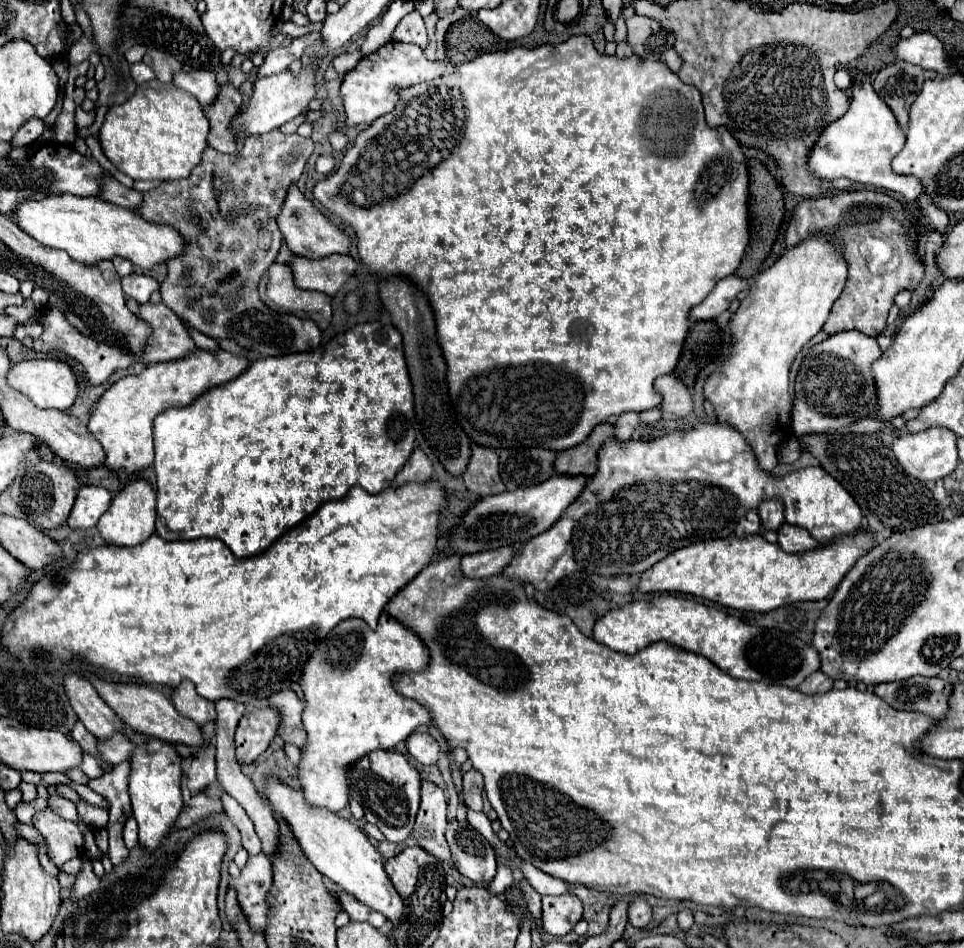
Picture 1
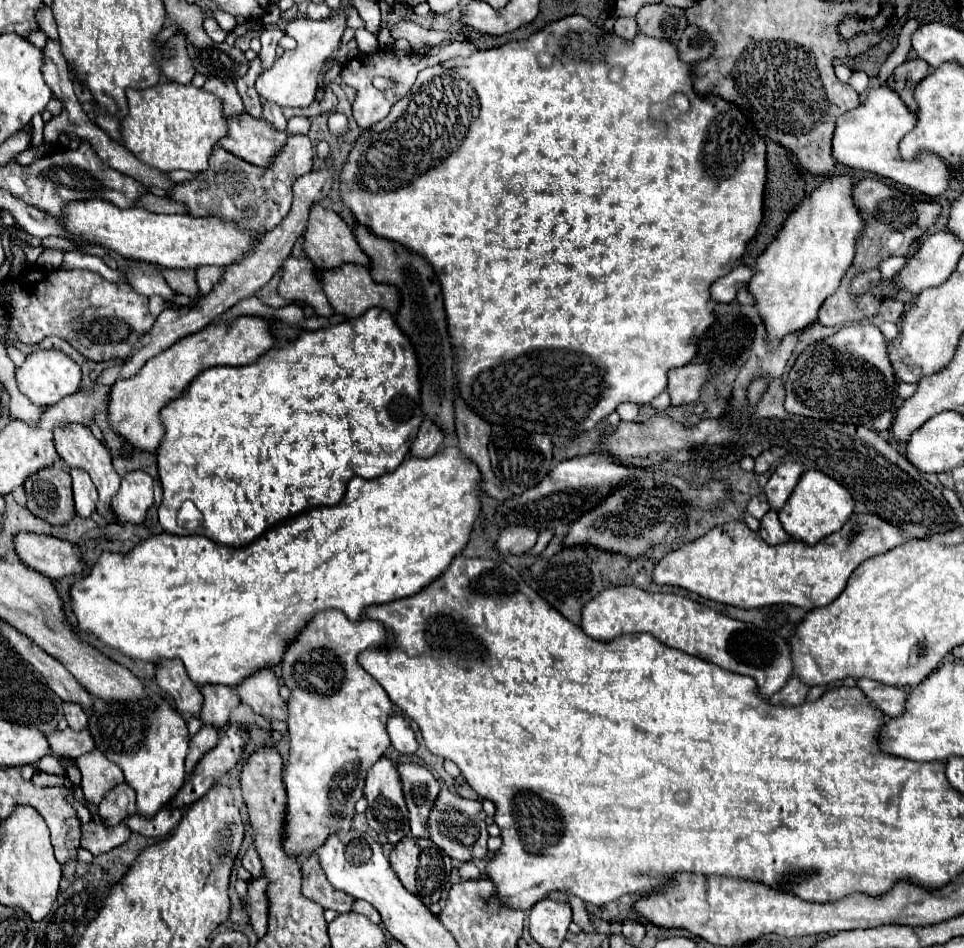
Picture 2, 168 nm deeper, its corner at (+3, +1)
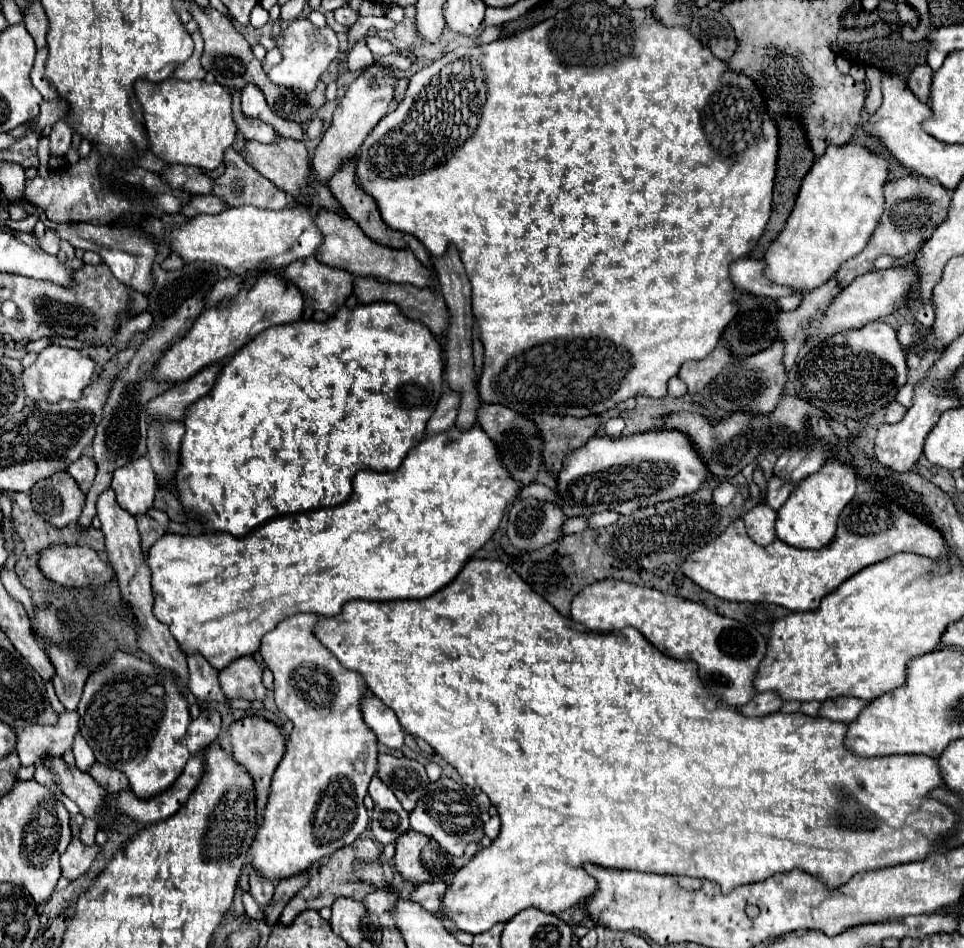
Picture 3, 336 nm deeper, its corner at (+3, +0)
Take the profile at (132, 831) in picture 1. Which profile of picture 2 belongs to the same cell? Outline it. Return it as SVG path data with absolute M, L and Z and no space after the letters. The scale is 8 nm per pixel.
M88 822L82 824L82 840L80 846L90 850L94 856L108 852L116 846L122 846L128 838L130 838L132 830L126 828L126 824L118 824L114 828L106 828L102 824L96 822Z

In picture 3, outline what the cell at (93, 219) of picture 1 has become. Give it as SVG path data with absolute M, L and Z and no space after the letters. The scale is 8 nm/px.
M294 205L280 211L258 207L230 207L218 215L198 215L186 225L172 231L170 251L176 251L184 261L208 261L228 267L234 275L246 275L250 269L268 265L282 269L292 261L310 257L318 251L324 237L306 207Z

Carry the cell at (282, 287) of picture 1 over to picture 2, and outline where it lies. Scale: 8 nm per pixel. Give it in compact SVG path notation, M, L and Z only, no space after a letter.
M286 258L278 284L278 294L300 306L314 308L316 316L332 316L332 306L322 292L318 276L314 276L314 264L308 258Z

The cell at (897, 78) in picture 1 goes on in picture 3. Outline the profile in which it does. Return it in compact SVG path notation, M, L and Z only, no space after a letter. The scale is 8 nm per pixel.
M918 65L910 77L908 77L908 87L914 91L914 95L922 101L928 103L930 99L930 87L932 87L932 75L934 71L928 65Z

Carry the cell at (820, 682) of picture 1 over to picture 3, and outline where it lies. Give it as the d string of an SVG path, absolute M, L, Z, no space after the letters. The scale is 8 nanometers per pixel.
M766 691L766 693L756 695L750 703L742 705L738 711L746 717L764 717L764 715L780 711L780 707L782 707L782 699L776 693Z

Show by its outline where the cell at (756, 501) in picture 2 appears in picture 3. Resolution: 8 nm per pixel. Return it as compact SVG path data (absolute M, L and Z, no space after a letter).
M772 477L768 483L768 495L766 495L766 505L772 507L774 511L778 511L782 507L782 503L788 499L788 495L792 493L796 485L794 483L786 483L784 479L776 479Z

